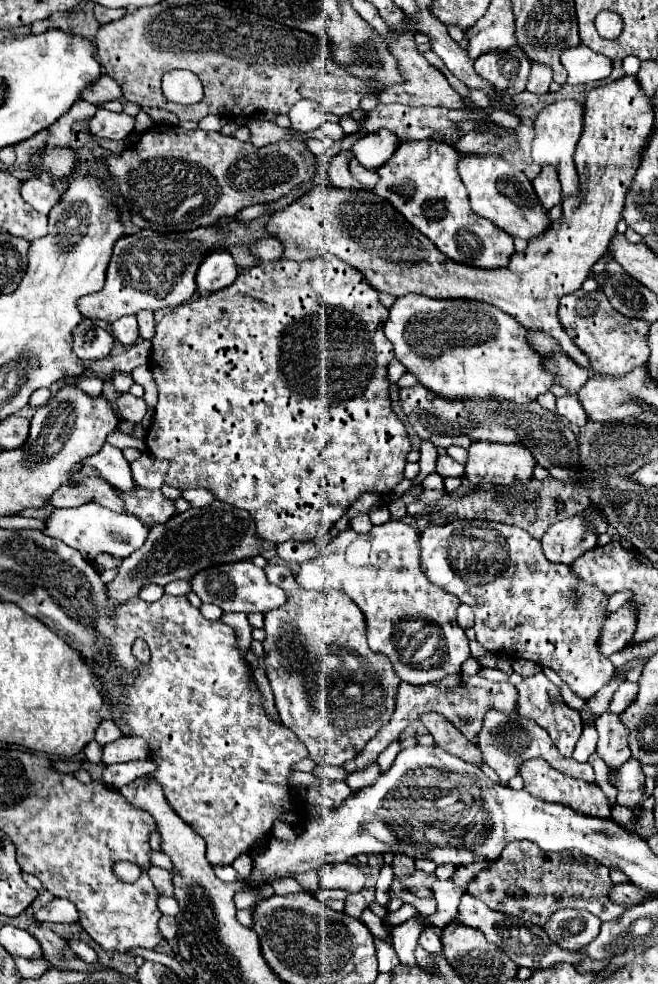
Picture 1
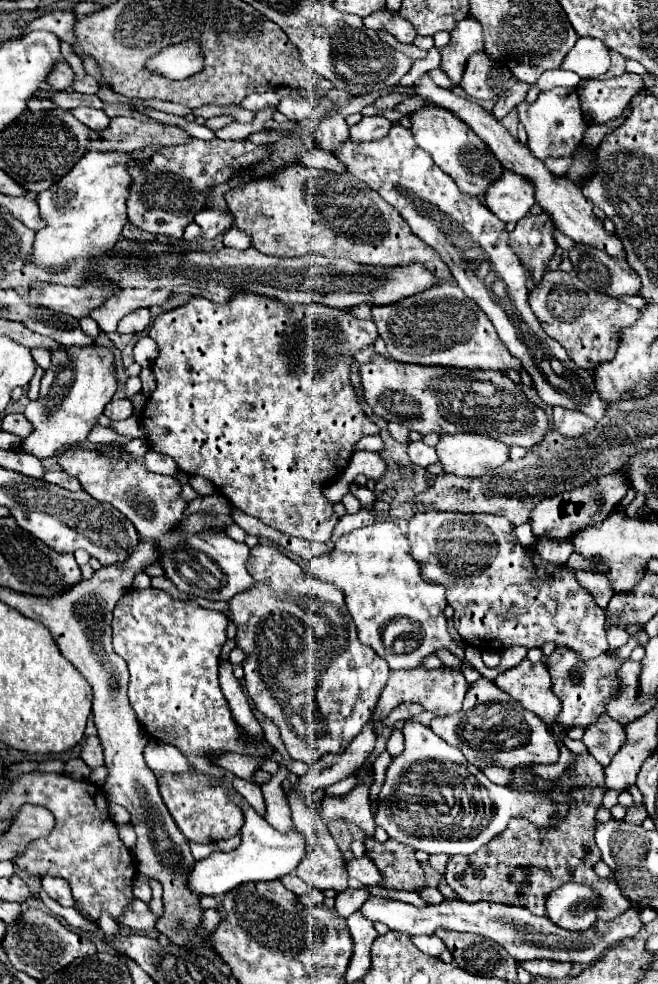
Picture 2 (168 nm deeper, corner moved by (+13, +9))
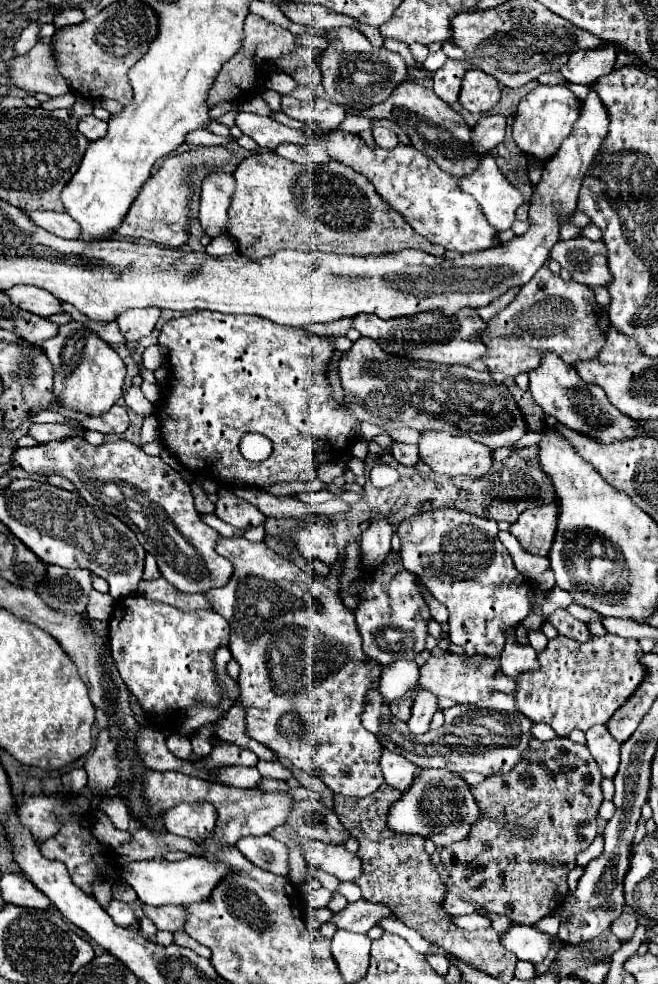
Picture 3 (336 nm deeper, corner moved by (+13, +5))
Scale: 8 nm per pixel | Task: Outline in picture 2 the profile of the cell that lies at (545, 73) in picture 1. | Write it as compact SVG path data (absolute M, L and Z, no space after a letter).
M516 80L516 82L512 84L512 88L508 88L508 90L498 98L498 102L494 104L494 108L492 108L494 118L496 118L496 120L502 120L516 104L520 104L520 102L526 98L528 88L530 88L530 84Z

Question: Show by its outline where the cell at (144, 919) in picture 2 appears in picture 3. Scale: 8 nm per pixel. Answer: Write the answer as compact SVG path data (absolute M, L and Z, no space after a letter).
M112 900L110 902L110 906L106 908L106 912L110 914L110 918L118 924L118 926L134 926L134 924L138 924L138 920L136 920L136 914L134 914L134 910L132 910L132 906L130 904L126 904L126 902L120 902L120 900Z

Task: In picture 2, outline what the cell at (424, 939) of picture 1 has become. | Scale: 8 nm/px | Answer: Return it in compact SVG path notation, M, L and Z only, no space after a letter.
M414 936L412 942L414 942L414 946L416 946L418 950L422 950L424 954L434 956L434 958L438 958L438 956L446 950L444 942L442 942L438 936Z

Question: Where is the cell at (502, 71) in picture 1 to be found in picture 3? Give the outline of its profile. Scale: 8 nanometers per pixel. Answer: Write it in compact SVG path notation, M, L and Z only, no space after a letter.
M472 68L466 72L460 90L460 104L474 114L492 110L500 100L500 84L486 72Z

